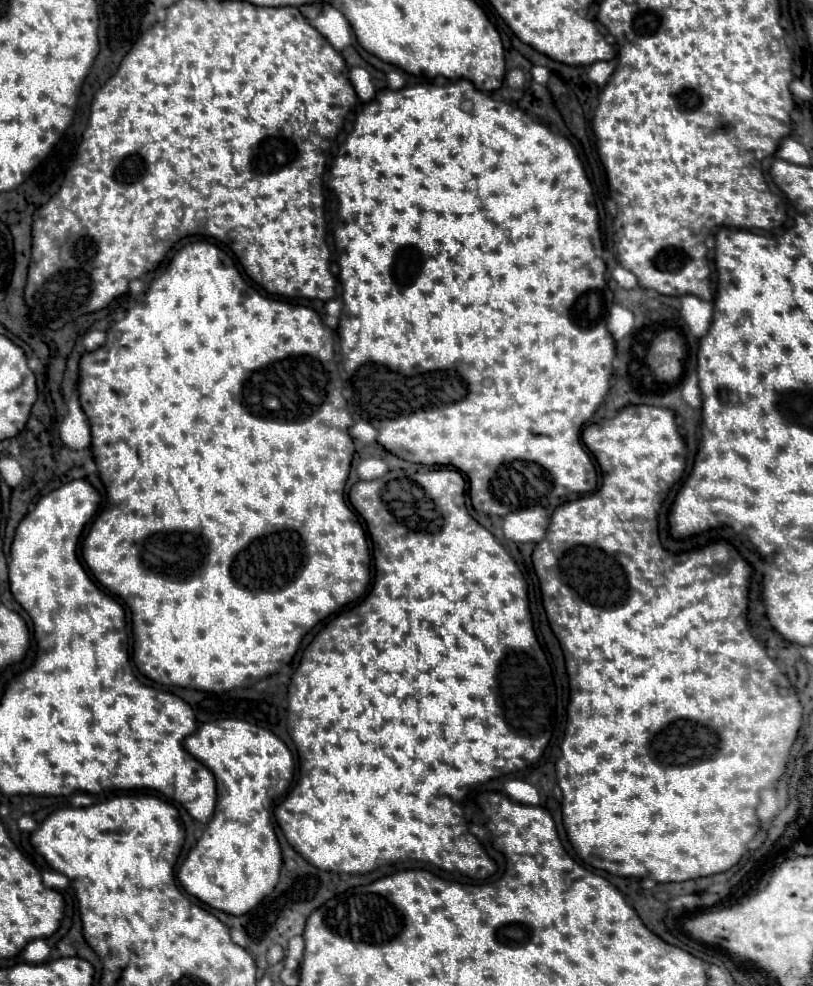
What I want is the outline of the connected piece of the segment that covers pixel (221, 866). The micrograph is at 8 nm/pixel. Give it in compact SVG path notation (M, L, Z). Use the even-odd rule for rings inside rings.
M227 718L219 722L207 722L197 728L195 734L187 736L183 740L183 748L199 760L203 766L207 766L215 780L217 780L217 806L211 822L207 824L203 836L199 838L197 846L189 852L185 862L177 870L177 880L183 886L183 890L203 904L241 916L253 910L279 882L279 870L281 870L281 850L277 836L271 826L269 808L275 798L285 794L285 790L291 784L293 778L293 756L289 748L283 744L281 738L277 738L273 732L259 728L255 724Z

